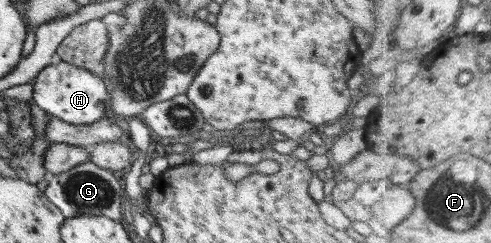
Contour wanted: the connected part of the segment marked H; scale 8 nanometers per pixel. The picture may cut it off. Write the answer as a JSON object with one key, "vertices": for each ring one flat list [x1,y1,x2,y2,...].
{"vertices":[[53,58,50,65,34,76,32,83,32,101,51,118,74,125,93,124,104,118,107,92,97,74]]}

